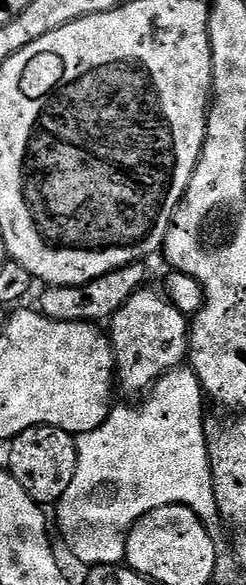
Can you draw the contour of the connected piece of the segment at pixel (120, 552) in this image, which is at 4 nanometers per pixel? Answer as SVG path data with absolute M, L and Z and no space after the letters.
M190 367L170 369L160 381L155 382L151 386L149 392L140 401L143 402L140 405L133 406L132 409L112 408L111 414L105 419L105 423L101 423L101 427L97 427L88 433L80 433L75 437L75 446L77 447L77 475L73 475L73 483L69 483L69 491L65 491L65 495L54 506L53 512L55 512L56 519L59 520L59 529L63 532L63 537L67 540L68 547L75 552L76 559L81 564L87 565L86 567L94 567L96 565L123 565L127 555L128 531L146 513L153 511L157 507L165 507L166 505L184 505L185 507L189 507L201 518L203 526L211 532L212 537L216 539L222 538L221 535L225 525L219 515L217 495L213 487L213 479L211 478L211 460L207 454L207 430L205 428L205 412L203 413L205 394L194 369Z

